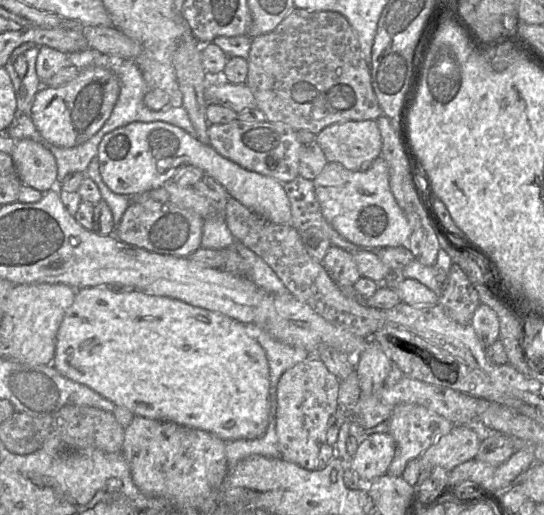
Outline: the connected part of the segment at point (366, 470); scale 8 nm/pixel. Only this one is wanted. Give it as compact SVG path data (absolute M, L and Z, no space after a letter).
M389 432L372 434L361 441L350 463L350 469L356 472L364 483L369 484L387 474L395 449L395 441Z

